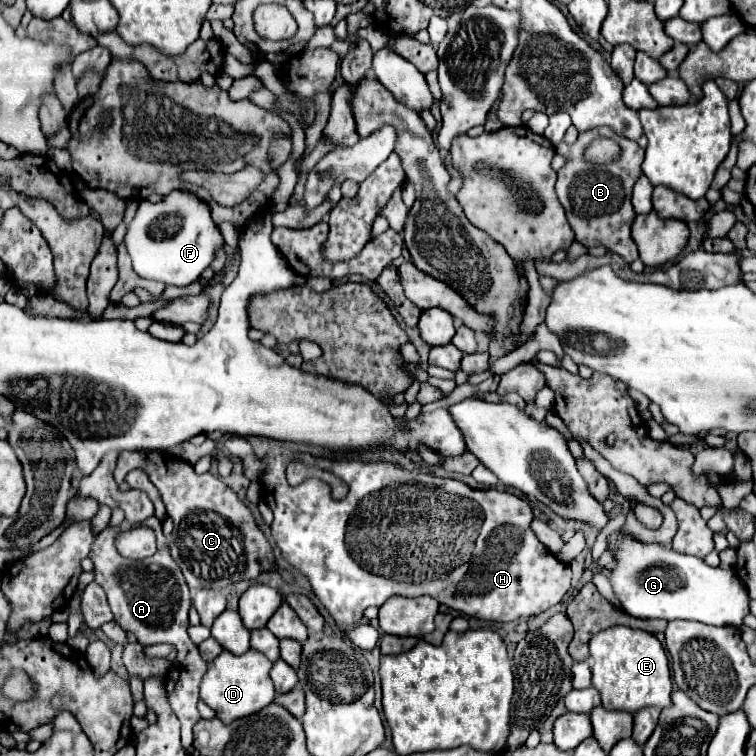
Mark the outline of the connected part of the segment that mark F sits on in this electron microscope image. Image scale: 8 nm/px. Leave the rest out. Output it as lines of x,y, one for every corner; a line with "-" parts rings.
178,189
164,195
158,203
140,203
134,221
126,231
126,249
132,257
134,271
144,279
162,281
166,285
194,283
224,245
222,233
212,221
210,207
194,193

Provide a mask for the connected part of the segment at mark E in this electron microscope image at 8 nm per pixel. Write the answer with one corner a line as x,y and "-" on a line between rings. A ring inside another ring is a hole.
610,627
590,639
592,657
592,685
602,697
604,709
622,709
636,713
644,707
670,707
672,673
668,665
668,655
662,643
648,631
630,627

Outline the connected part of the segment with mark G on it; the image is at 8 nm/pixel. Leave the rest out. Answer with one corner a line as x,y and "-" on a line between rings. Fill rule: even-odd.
612,533
608,541
614,545
614,557
616,557
616,567
610,575
610,583
614,587
616,597
620,599
622,607
626,613
632,617
640,619
690,619
690,621
700,621
708,625
734,625
740,627
742,619
750,613
748,603
750,597
746,593
746,587
742,581
738,581
734,571
724,571
720,567
710,567
702,559
692,557
692,555
682,555
676,551
668,551
662,545
642,545
640,541
622,535
622,533

